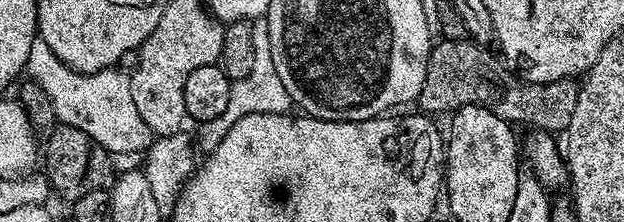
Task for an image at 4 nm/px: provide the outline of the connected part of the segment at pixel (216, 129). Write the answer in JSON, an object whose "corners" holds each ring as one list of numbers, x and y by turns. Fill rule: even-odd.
{"corners":[[261,17,251,24,254,41,254,66,251,72,241,80,233,82,230,89,230,101,226,105,226,113,222,113,219,117,214,117,214,121,206,121,199,124,200,139,198,135,198,143,205,147,205,152,211,152,222,141,222,137,226,137,226,133,230,133,230,129,234,129,234,125,238,125,238,121,242,121,242,117,246,117,250,113,288,113,293,110,294,104,290,93,286,93,286,85,282,85,282,77,278,77,278,69,274,69,274,57,270,53,270,33,268,32,268,20]]}

